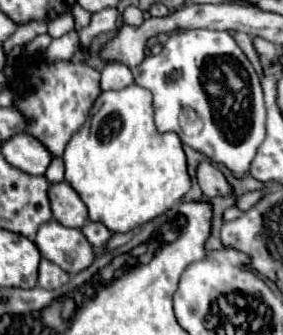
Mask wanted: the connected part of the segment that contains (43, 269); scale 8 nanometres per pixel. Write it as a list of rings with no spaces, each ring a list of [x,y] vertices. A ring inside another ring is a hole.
[[[43,259],[39,265],[39,285],[43,289],[59,289],[61,285],[65,285],[69,281],[69,275],[55,263],[51,263],[49,259]]]

